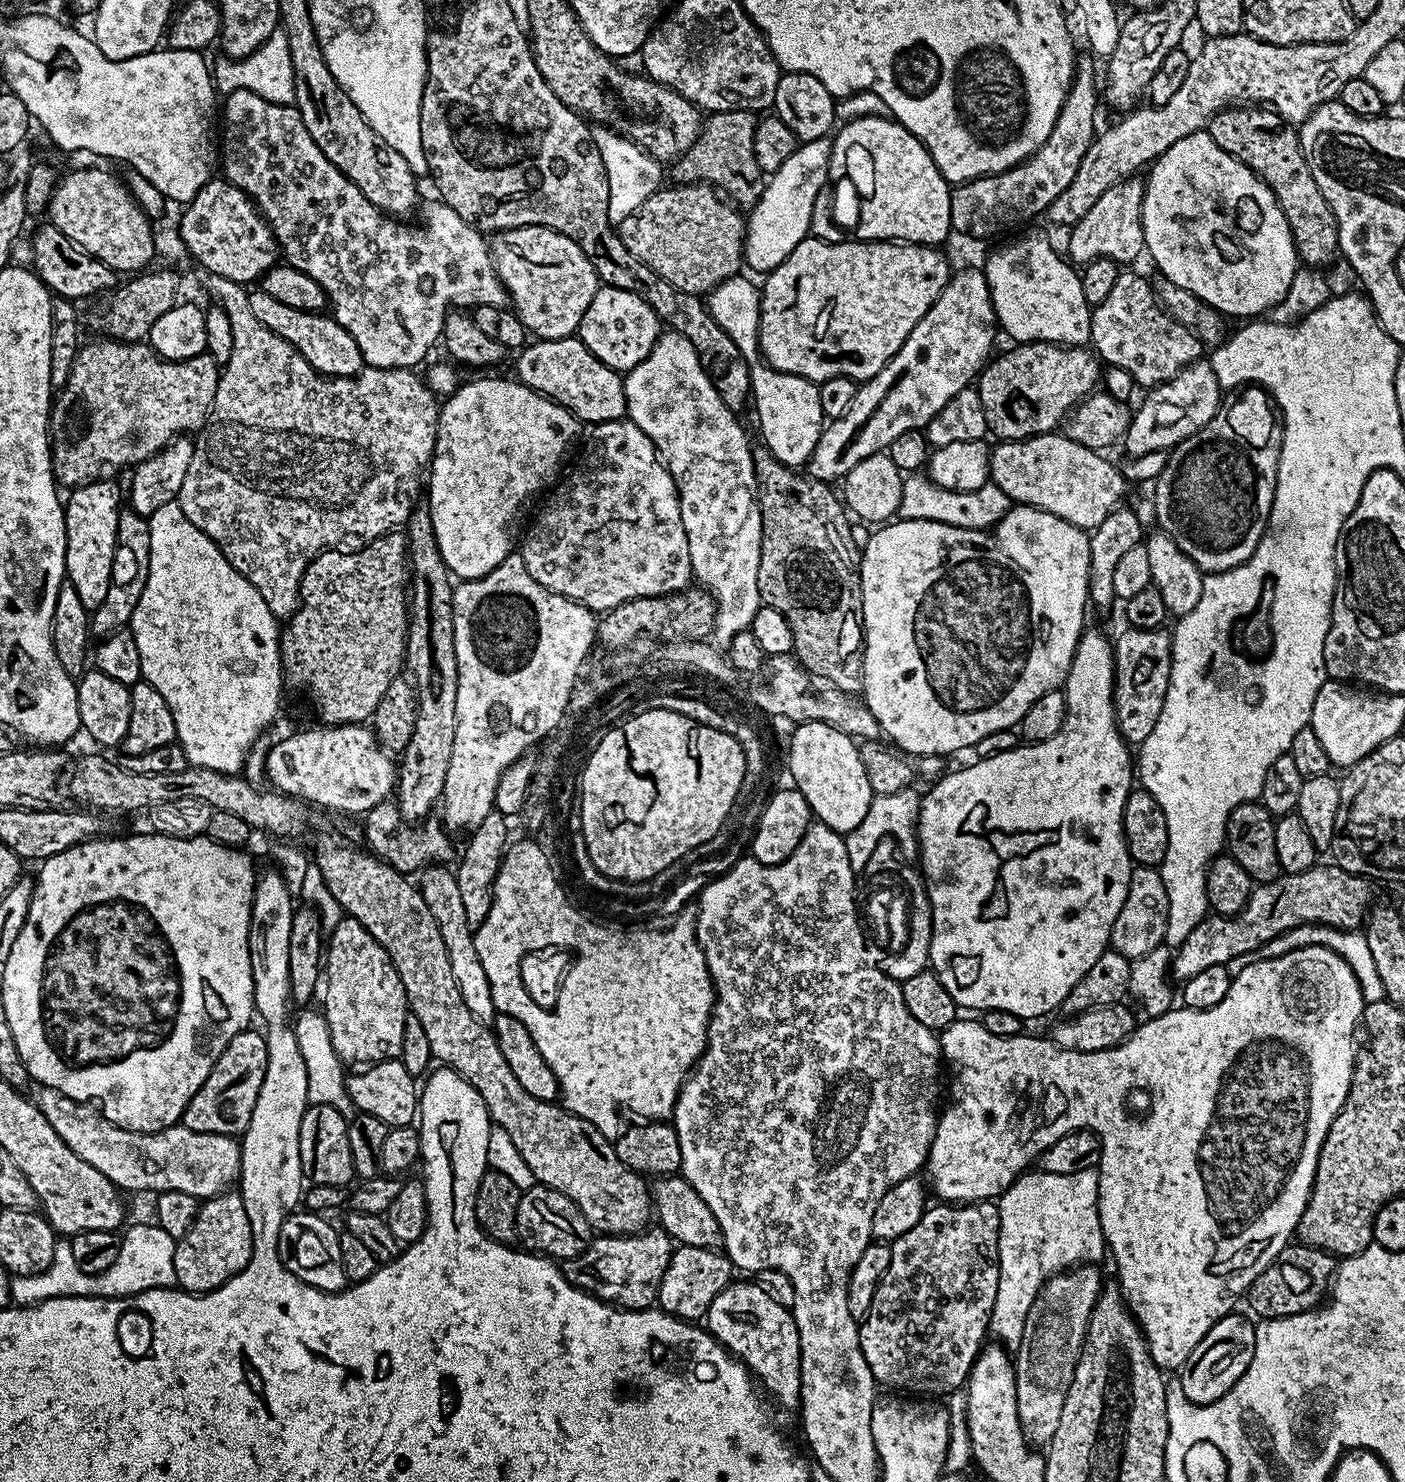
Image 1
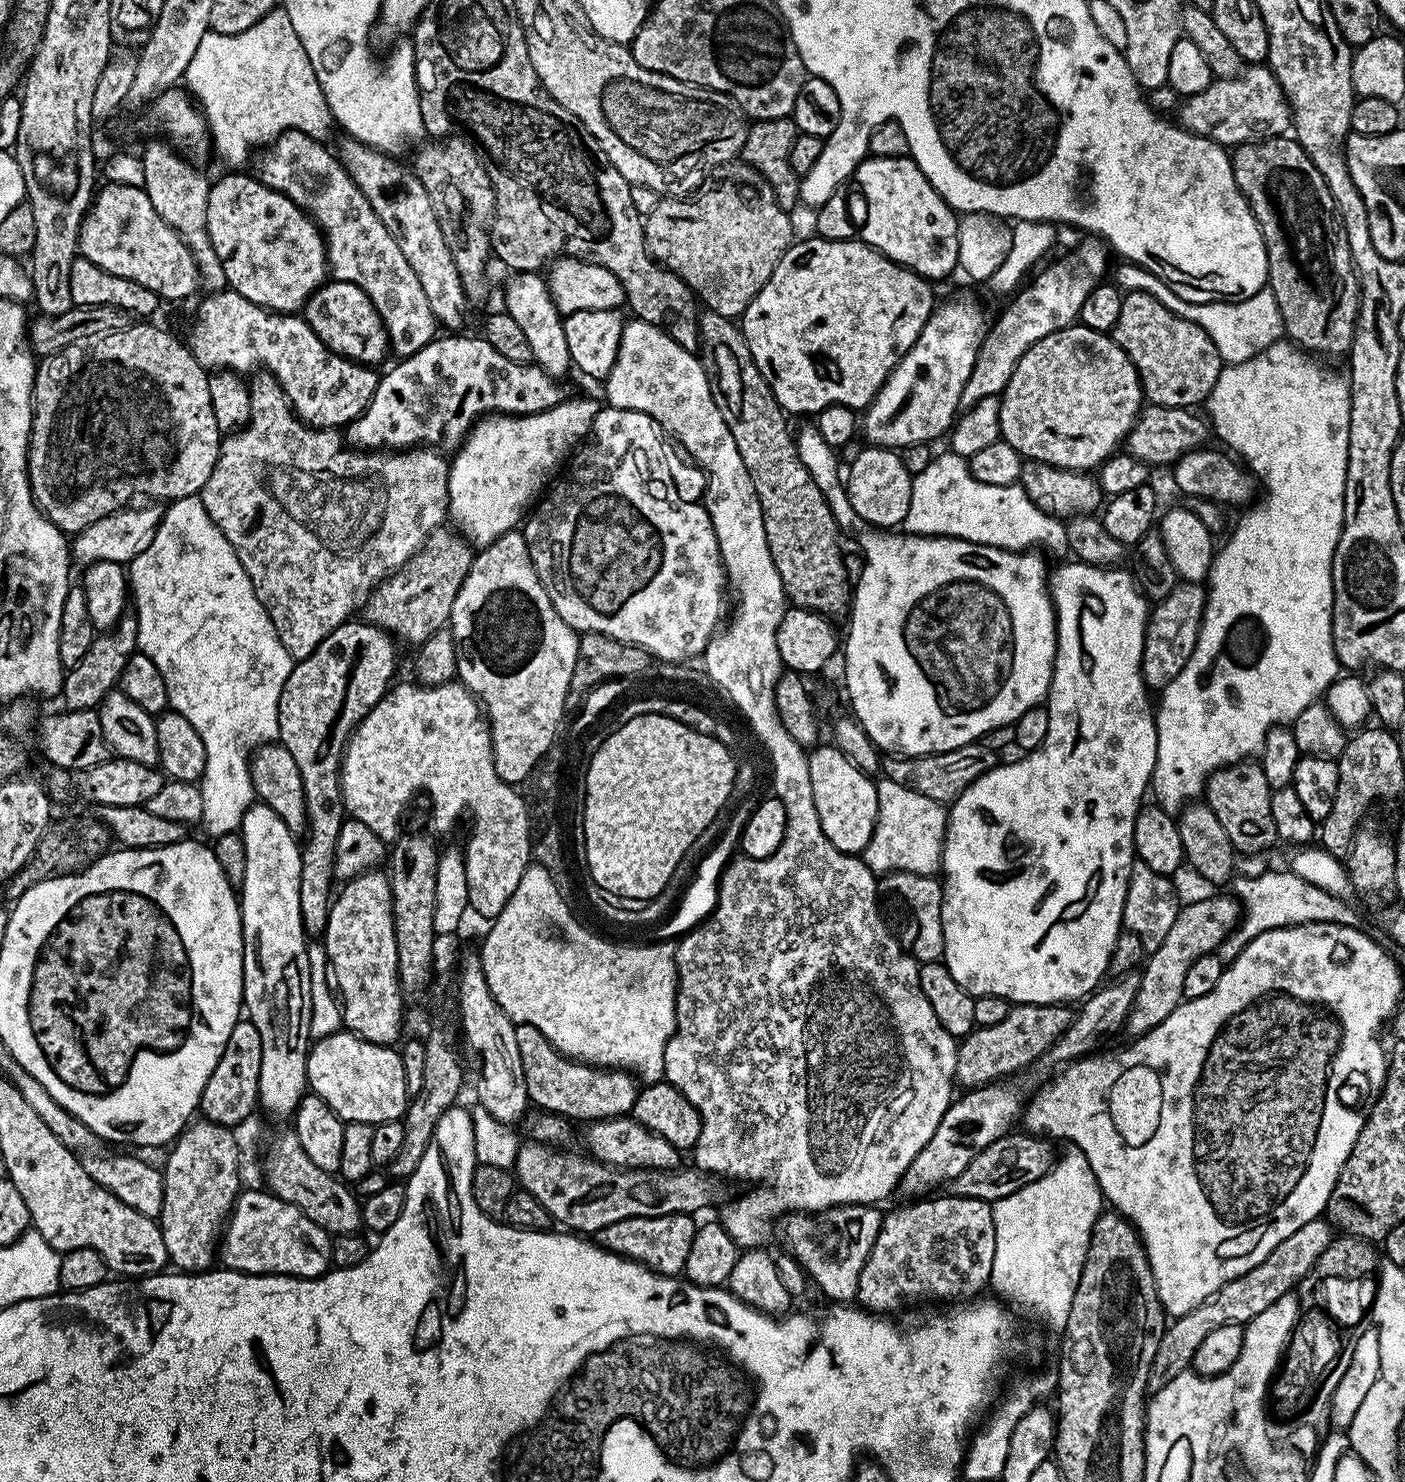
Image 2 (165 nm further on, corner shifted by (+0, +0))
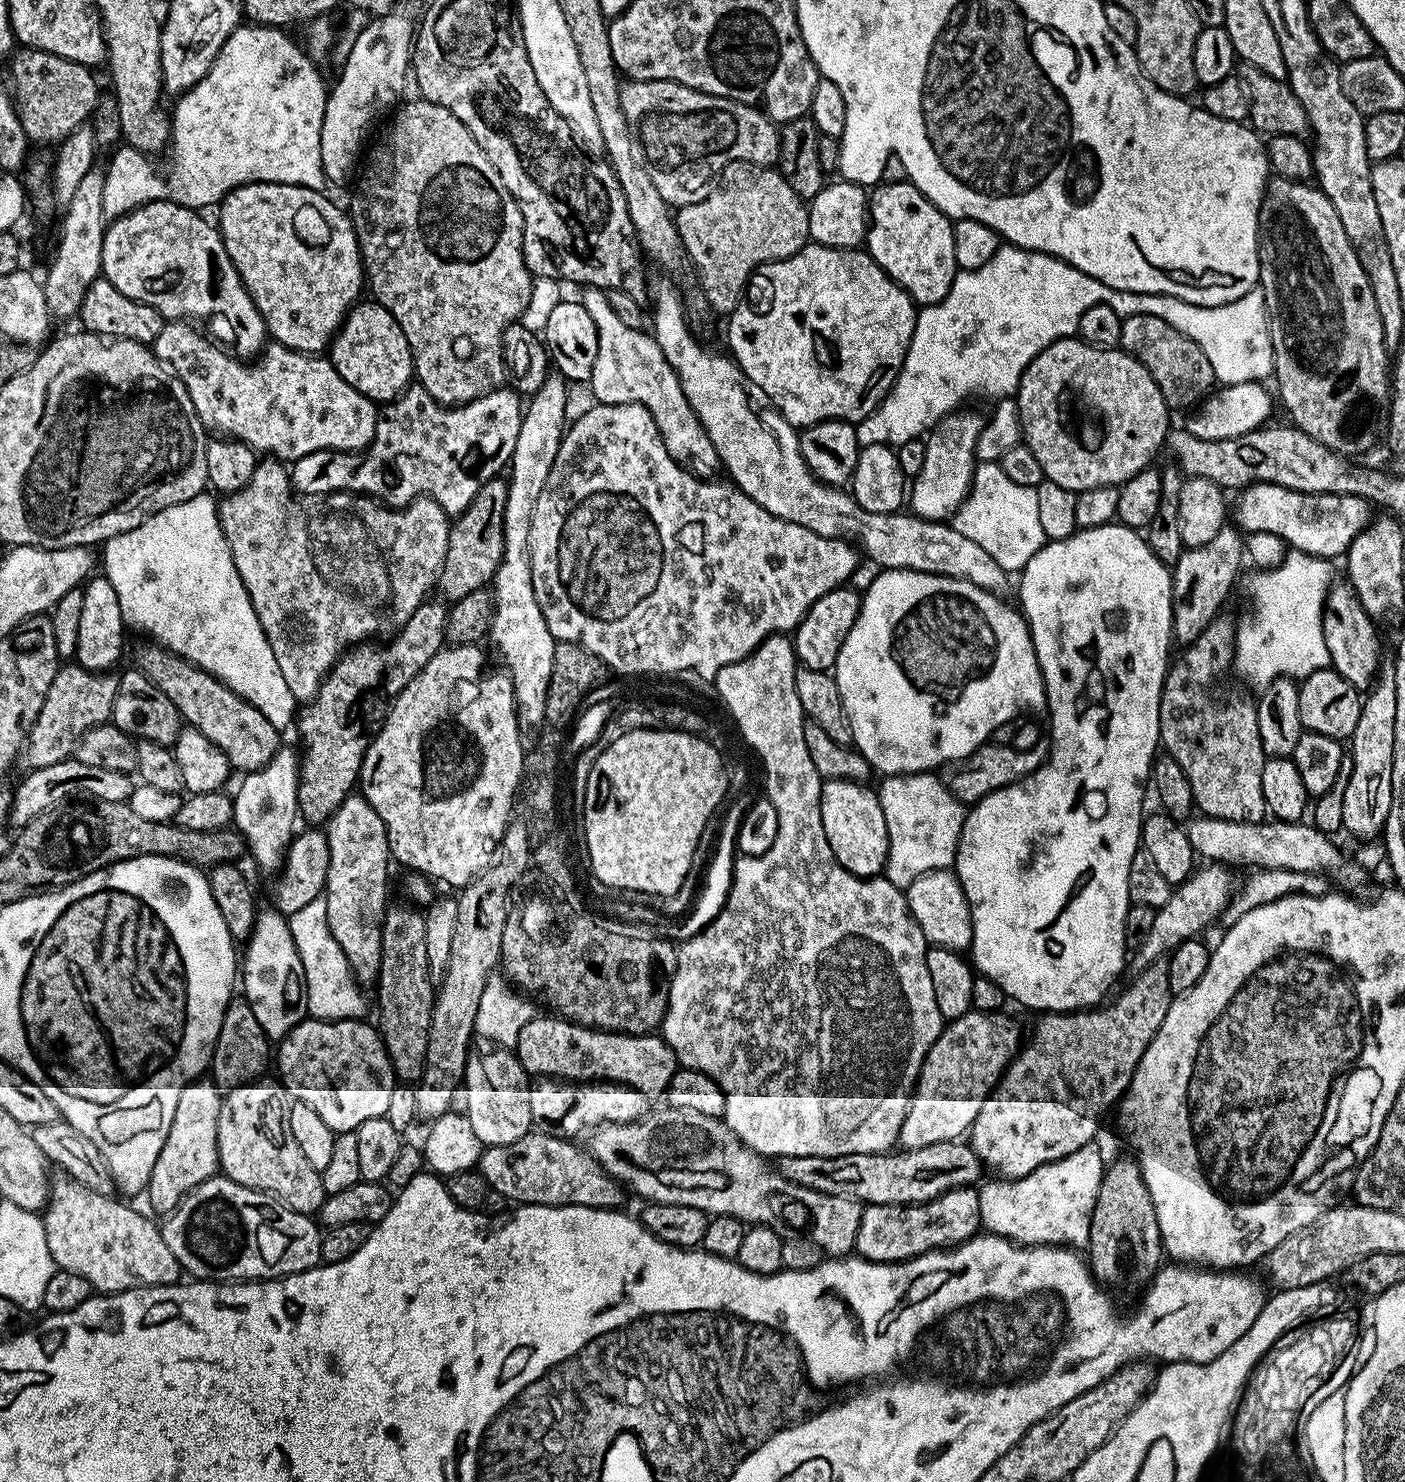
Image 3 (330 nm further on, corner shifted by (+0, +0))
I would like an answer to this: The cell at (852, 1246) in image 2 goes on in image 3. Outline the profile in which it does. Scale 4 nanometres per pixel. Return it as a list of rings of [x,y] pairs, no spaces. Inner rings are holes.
[[[663,1106],[657,1110],[649,1111],[648,1115],[640,1117],[639,1120],[629,1124],[601,1124],[599,1128],[591,1133],[592,1145],[590,1151],[592,1156],[600,1163],[607,1172],[609,1172],[617,1182],[621,1184],[629,1193],[637,1192],[641,1196],[641,1201],[651,1202],[653,1204],[677,1204],[678,1206],[694,1206],[698,1210],[711,1213],[712,1216],[733,1216],[744,1221],[745,1225],[755,1226],[757,1224],[766,1224],[773,1228],[781,1238],[787,1238],[793,1234],[804,1234],[812,1239],[819,1246],[821,1253],[828,1258],[844,1258],[855,1249],[856,1239],[858,1238],[858,1222],[862,1218],[864,1209],[858,1200],[842,1198],[841,1196],[831,1196],[822,1194],[818,1190],[810,1190],[806,1186],[798,1186],[790,1182],[786,1177],[781,1176],[779,1171],[768,1169],[769,1161],[765,1157],[759,1156],[754,1150],[750,1150],[739,1138],[735,1136],[723,1119],[706,1114],[698,1114],[696,1110],[686,1110],[685,1108],[674,1108]]]

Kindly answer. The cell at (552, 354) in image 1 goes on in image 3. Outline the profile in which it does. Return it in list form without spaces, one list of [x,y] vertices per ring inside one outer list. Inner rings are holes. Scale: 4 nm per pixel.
[[[419,382],[404,389],[394,400],[387,401],[376,417],[374,438],[363,449],[360,461],[351,452],[318,450],[298,458],[290,468],[293,489],[301,497],[327,496],[330,492],[354,492],[373,497],[390,508],[404,508],[418,496],[428,496],[449,518],[461,516],[474,502],[478,490],[487,480],[495,480],[509,467],[518,430],[522,426],[522,397],[511,387],[496,388],[482,398],[459,406],[445,406],[426,394]]]

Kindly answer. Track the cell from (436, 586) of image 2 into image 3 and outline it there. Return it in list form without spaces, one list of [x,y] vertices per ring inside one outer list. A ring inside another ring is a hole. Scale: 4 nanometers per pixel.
[[[507,479],[487,480],[482,490],[478,490],[472,505],[451,521],[446,558],[438,577],[438,588],[444,591],[445,601],[466,598],[466,594],[491,585],[504,553],[504,511],[507,497]]]

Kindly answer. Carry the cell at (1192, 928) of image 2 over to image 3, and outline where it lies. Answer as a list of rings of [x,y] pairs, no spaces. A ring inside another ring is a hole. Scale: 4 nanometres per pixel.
[[[1167,959],[1155,960],[1150,966],[1146,966],[1146,970],[1135,973],[1131,978],[1133,980],[1125,986],[1120,997],[1113,1004],[1105,1003],[1099,1010],[1080,1010],[1067,1014],[1050,1012],[1039,1017],[1041,1020],[1032,1028],[1032,1037],[1029,1040],[1027,1037],[1026,1043],[1016,1053],[1016,1057],[1012,1059],[1004,1075],[1000,1077],[1000,1083],[993,1088],[992,1093],[982,1102],[982,1110],[978,1110],[978,1118],[974,1118],[974,1122],[972,1123],[970,1143],[974,1154],[978,1154],[981,1165],[987,1171],[989,1168],[990,1171],[997,1172],[995,1175],[1004,1180],[1020,1180],[1026,1174],[1038,1170],[1038,1166],[1066,1158],[1066,1154],[1074,1154],[1074,1150],[1082,1150],[1082,1146],[1091,1144],[1097,1139],[1095,1136],[1096,1131],[1100,1128],[1100,1119],[1111,1108],[1113,1111],[1119,1105],[1120,1101],[1124,1099],[1124,1094],[1128,1091],[1130,1082],[1134,1078],[1134,1070],[1138,1070],[1138,1062],[1142,1062],[1142,1054],[1146,1054],[1146,1046],[1150,1046],[1154,1034],[1158,1034],[1162,1022],[1166,1022],[1168,1007],[1171,1006],[1173,1001],[1173,997],[1168,990]]]

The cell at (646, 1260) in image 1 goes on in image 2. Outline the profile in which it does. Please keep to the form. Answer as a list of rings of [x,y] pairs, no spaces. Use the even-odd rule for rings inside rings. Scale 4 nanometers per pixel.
[[[687,1212],[662,1214],[654,1218],[622,1218],[622,1222],[602,1226],[602,1230],[595,1232],[594,1240],[608,1252],[635,1260],[664,1276],[679,1277],[686,1266],[686,1254],[690,1254],[690,1242],[694,1242],[698,1227],[697,1221],[692,1220],[695,1219]]]

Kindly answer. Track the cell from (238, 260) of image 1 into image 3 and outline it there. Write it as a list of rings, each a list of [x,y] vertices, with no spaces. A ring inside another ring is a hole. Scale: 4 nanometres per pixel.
[[[242,184],[226,193],[218,204],[218,227],[226,254],[230,254],[234,270],[238,270],[254,306],[258,306],[267,335],[295,352],[323,353],[352,305],[361,299],[360,287],[366,284],[360,244],[349,213],[326,197],[324,192],[293,184]]]

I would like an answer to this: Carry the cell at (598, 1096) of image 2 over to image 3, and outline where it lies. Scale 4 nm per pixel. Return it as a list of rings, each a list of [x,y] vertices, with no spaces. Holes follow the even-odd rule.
[[[533,1016],[518,1034],[514,1051],[529,1077],[551,1078],[561,1082],[626,1084],[650,1098],[663,1097],[667,1093],[678,1061],[668,1043],[659,1035],[627,1036],[625,1032],[589,1028],[552,1016]]]

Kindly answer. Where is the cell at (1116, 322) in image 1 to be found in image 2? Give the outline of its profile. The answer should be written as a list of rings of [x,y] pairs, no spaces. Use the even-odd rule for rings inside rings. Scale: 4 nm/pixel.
[[[1124,292],[1123,297],[1122,311],[1119,312],[1118,322],[1112,327],[1110,335],[1118,346],[1122,346],[1122,350],[1126,350],[1130,362],[1134,362],[1140,388],[1144,391],[1144,400],[1158,406],[1189,410],[1195,409],[1195,404],[1203,405],[1210,390],[1214,390],[1214,382],[1218,382],[1222,367],[1218,346],[1210,342],[1210,334],[1206,334],[1202,326],[1174,314],[1166,306],[1162,306],[1162,302],[1145,292]]]

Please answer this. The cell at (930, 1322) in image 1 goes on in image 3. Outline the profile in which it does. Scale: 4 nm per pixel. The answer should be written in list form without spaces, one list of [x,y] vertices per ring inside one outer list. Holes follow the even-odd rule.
[[[975,1187],[955,1188],[925,1204],[865,1204],[863,1209],[854,1252],[875,1264],[897,1264],[927,1252],[951,1250],[982,1228],[980,1194]]]

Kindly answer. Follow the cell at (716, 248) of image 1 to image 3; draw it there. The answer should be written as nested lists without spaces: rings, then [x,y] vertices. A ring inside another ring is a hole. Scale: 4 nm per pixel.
[[[736,160],[725,166],[719,184],[720,188],[713,187],[708,196],[702,198],[702,202],[687,204],[679,209],[674,219],[687,259],[700,275],[698,287],[707,298],[709,309],[713,313],[730,314],[740,305],[748,280],[760,265],[771,264],[773,260],[785,260],[809,243],[808,204],[794,194],[794,190],[790,190],[790,182],[786,182],[786,178],[772,166]]]

